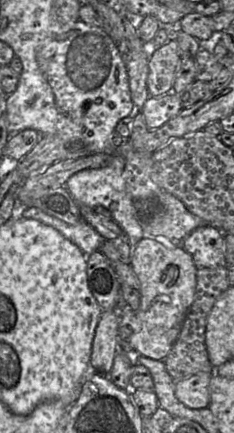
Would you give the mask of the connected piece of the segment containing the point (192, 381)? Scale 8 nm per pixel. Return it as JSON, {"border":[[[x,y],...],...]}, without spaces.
{"border":[[[197,373],[175,383],[178,400],[191,409],[206,408],[210,404],[210,380],[212,374]]]}

